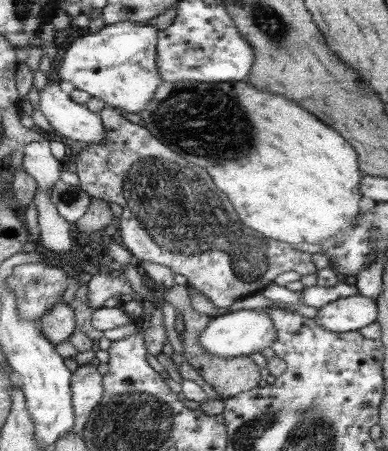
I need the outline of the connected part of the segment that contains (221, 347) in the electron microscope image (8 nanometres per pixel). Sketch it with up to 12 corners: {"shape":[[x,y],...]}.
{"shape":[[264,310],[211,318],[198,344],[214,356],[241,357],[276,339]]}

